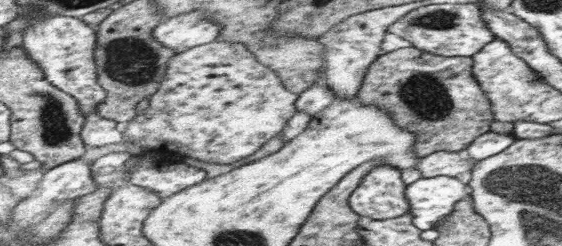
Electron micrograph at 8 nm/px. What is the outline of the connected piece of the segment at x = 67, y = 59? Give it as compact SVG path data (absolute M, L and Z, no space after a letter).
M55 16L55 18L35 18L31 28L27 26L24 46L27 54L39 62L50 79L61 90L75 95L83 108L83 114L91 116L97 106L102 105L109 96L108 90L101 86L99 80L99 64L97 62L97 29L84 22L82 17Z

